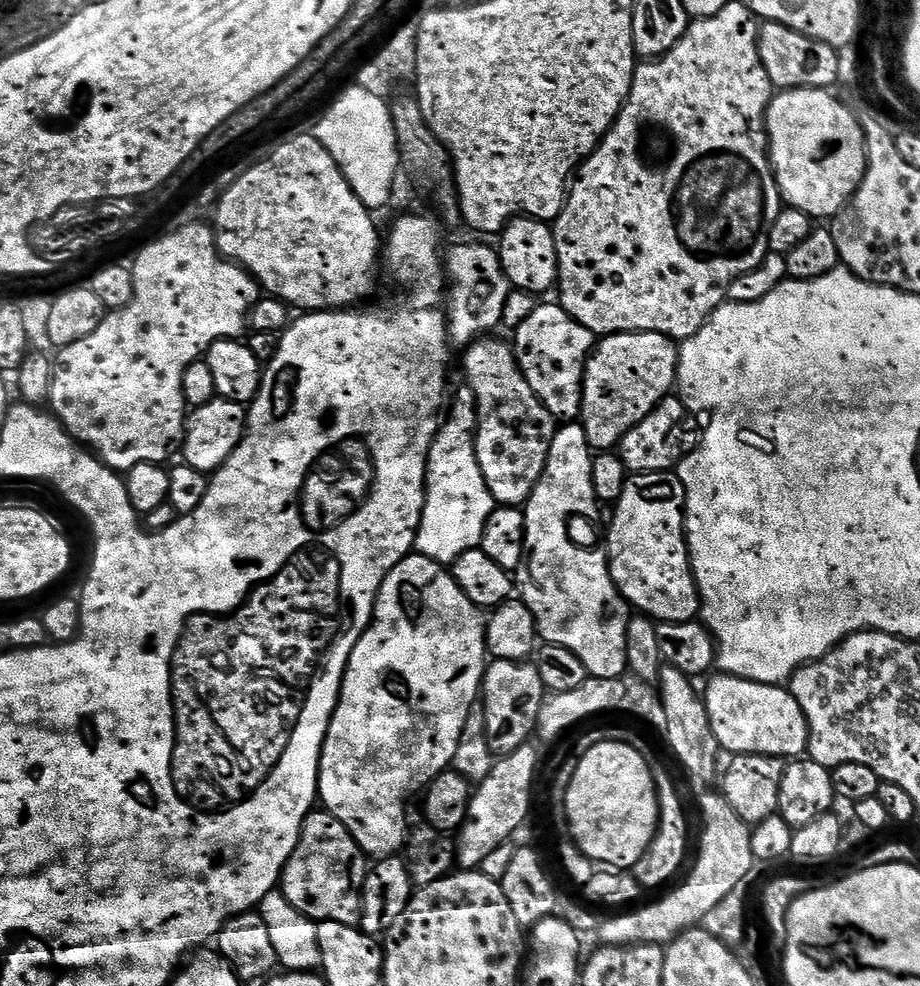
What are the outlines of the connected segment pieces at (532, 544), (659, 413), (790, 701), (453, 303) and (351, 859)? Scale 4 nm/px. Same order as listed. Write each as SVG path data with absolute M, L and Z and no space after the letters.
M564 422L550 442L546 458L546 470L538 478L538 486L522 505L526 518L524 531L524 557L514 573L514 584L519 599L532 611L536 630L544 644L562 646L570 650L586 666L589 677L594 680L618 680L629 671L626 658L626 634L630 619L630 605L612 580L608 569L608 545L606 528L600 525L602 505L594 494L592 457L594 449L588 444L584 425L579 422Z
M670 394L634 430L630 430L621 438L618 454L622 462L632 474L650 474L651 472L673 471L683 460L700 445L702 424L695 415L688 411L679 395Z
M716 674L712 678L702 695L714 738L718 738L725 753L781 758L800 758L807 753L808 719L791 690L779 684L763 684L727 674Z
M458 244L449 252L447 249L444 261L448 281L446 315L449 345L453 349L462 350L502 324L504 306L512 293L512 287L502 270L499 251L495 247Z
M313 810L304 820L298 846L294 846L294 854L290 854L284 867L282 891L294 910L312 920L357 926L369 867L369 857L365 856L358 842L354 842L350 830L326 810Z

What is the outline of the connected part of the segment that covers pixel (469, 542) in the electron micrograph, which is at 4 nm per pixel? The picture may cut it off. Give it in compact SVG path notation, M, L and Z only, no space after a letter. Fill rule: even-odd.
M460 386L456 401L451 401L428 455L424 509L416 535L415 551L439 564L450 566L459 556L479 548L482 530L492 511L498 507L496 499L482 478L476 453L476 399L468 387Z

